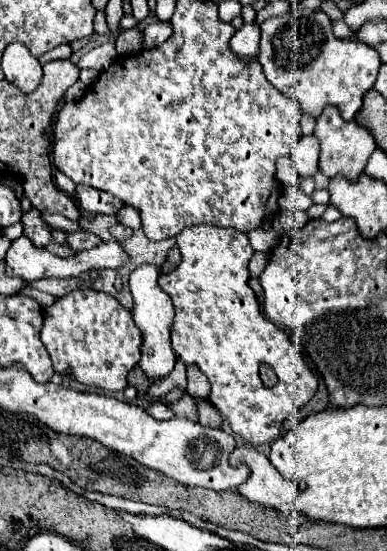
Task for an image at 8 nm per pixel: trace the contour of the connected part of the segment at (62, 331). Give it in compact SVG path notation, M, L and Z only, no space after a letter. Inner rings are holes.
M71 291L47 309L41 339L57 373L65 373L69 367L79 383L121 391L127 387L127 373L139 361L143 333L133 323L129 309L115 297L97 291Z

